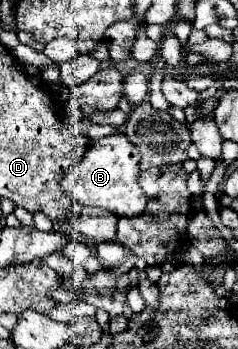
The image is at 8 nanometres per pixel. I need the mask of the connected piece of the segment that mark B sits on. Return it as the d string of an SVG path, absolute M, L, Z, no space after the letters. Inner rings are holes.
M123 133L103 137L87 147L85 157L77 167L69 171L61 187L79 205L105 207L113 211L117 217L139 217L147 203L147 197L141 185L137 183L139 159L141 159L139 149Z

